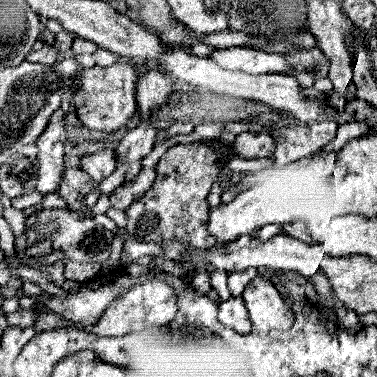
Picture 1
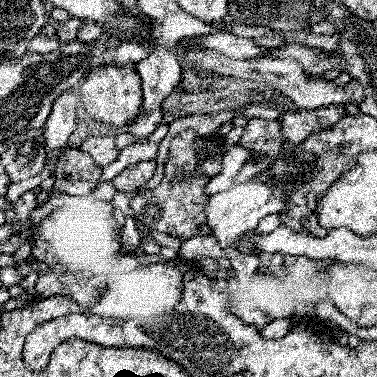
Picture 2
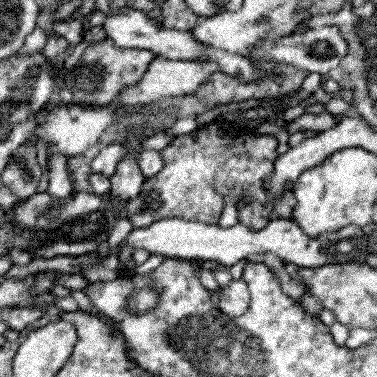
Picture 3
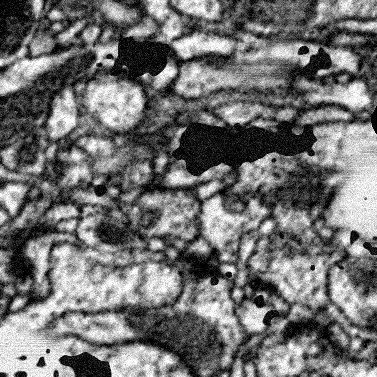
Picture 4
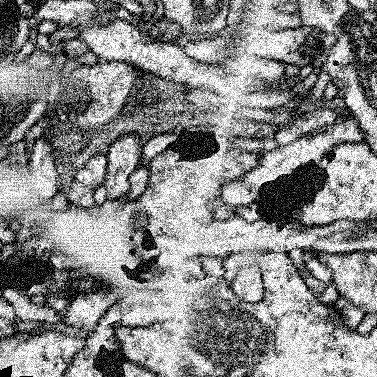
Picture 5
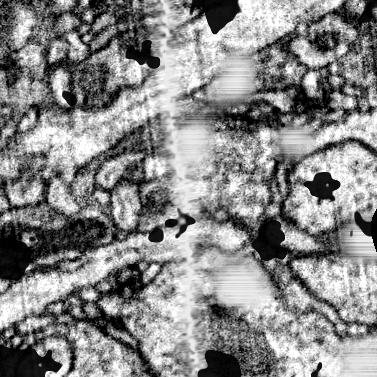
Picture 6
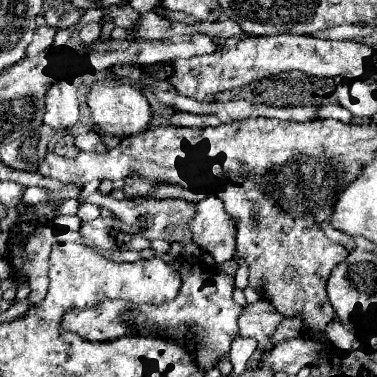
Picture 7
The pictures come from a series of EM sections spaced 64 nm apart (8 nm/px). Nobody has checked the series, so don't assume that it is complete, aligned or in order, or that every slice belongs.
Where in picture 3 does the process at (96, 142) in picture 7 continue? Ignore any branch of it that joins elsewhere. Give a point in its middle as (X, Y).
(105, 163)

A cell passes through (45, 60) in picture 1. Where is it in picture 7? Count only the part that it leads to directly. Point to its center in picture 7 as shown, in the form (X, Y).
(44, 37)

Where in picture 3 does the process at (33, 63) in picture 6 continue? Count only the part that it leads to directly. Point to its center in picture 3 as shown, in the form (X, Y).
(36, 41)

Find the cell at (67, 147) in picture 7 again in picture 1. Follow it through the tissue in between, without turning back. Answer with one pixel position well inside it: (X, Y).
(80, 193)

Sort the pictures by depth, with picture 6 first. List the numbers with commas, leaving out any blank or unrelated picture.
6, 3, 5, 1, 2, 4, 7

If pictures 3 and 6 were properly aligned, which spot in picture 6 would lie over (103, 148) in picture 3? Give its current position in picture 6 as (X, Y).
(104, 155)

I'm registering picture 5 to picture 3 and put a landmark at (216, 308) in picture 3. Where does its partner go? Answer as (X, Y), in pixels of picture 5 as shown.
(228, 293)

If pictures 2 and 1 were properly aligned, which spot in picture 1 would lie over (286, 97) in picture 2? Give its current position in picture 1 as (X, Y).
(282, 110)

